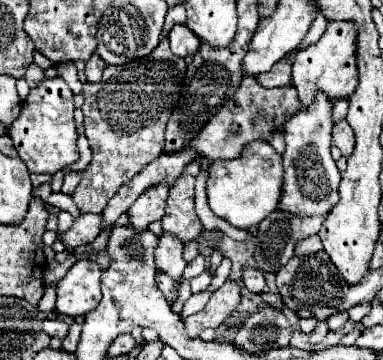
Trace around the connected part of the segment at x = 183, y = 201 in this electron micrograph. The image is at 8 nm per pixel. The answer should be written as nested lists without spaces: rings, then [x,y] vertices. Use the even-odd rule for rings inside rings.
[[[190,163],[170,187],[166,199],[166,215],[162,217],[162,227],[166,233],[176,235],[182,243],[198,239],[202,231],[202,227],[198,229],[200,221],[194,213],[194,183],[198,173],[200,163]]]

